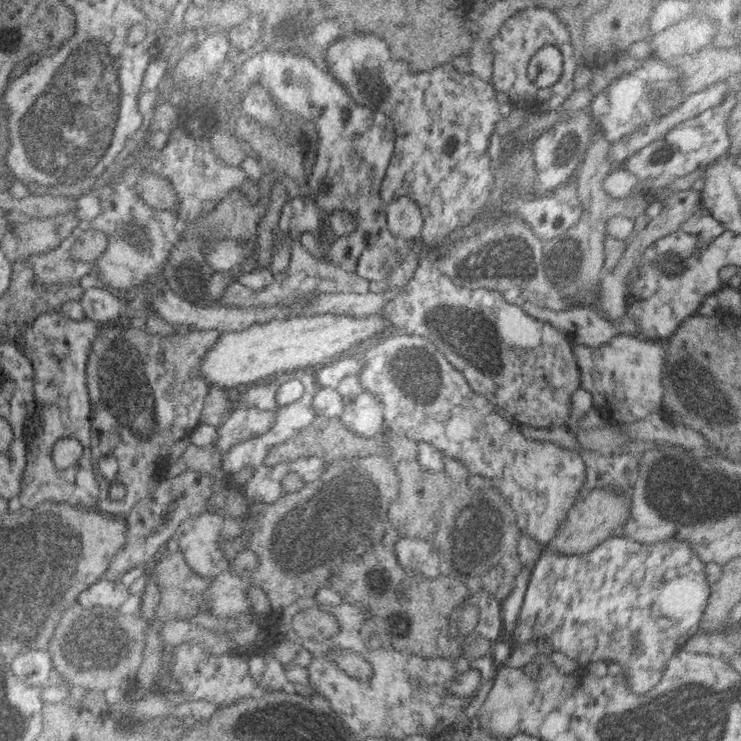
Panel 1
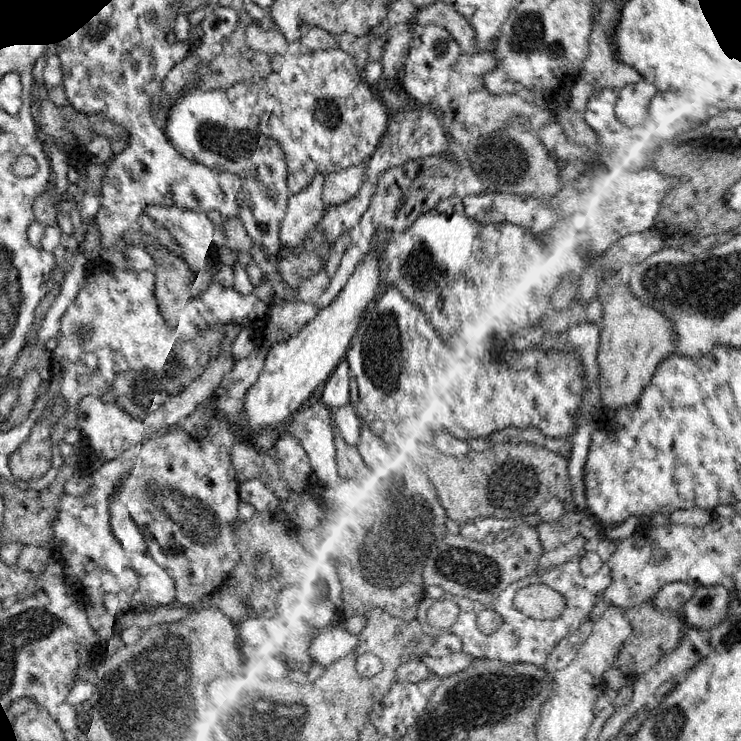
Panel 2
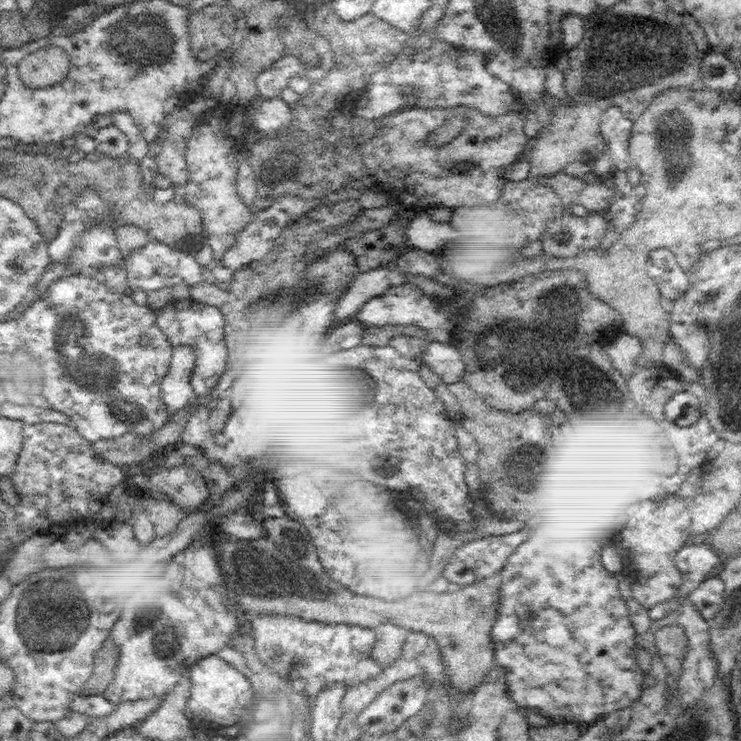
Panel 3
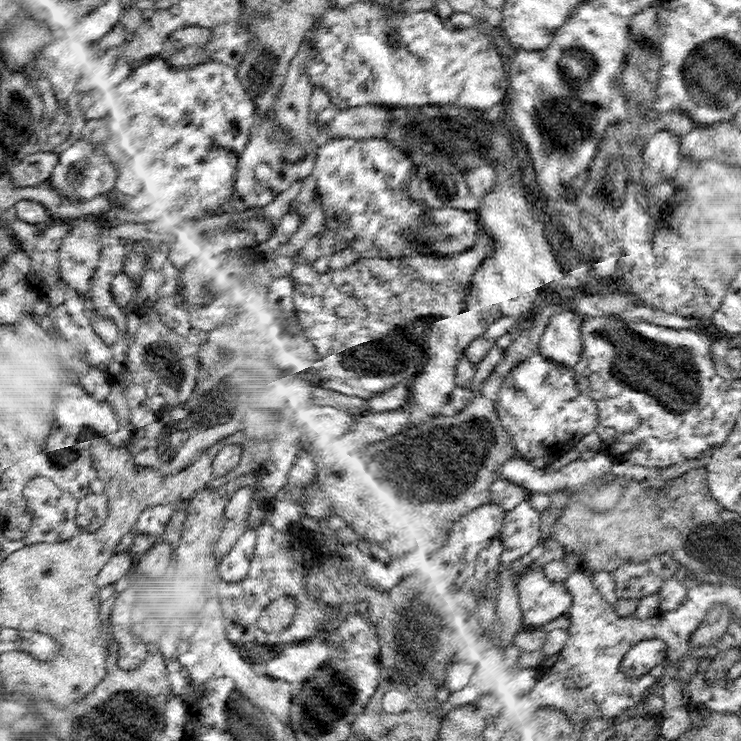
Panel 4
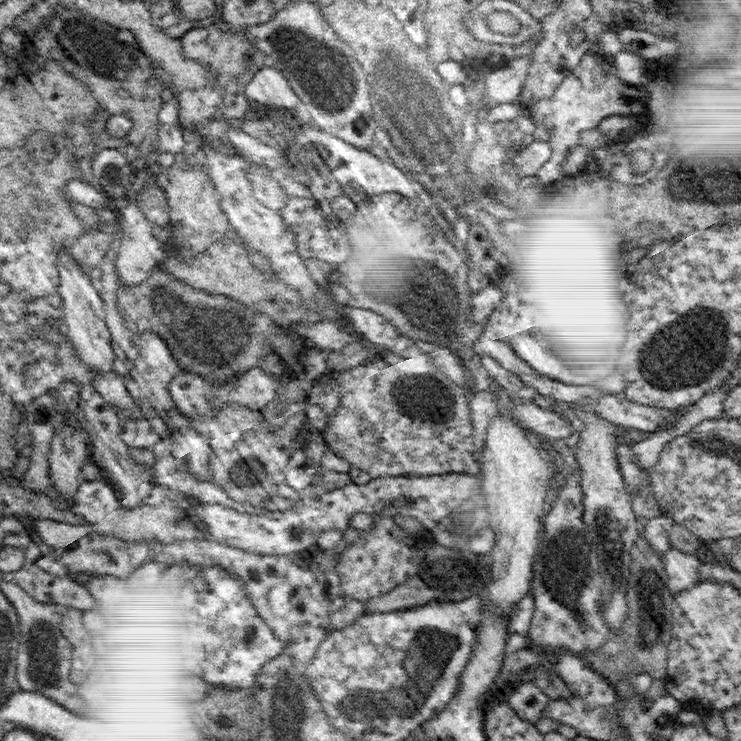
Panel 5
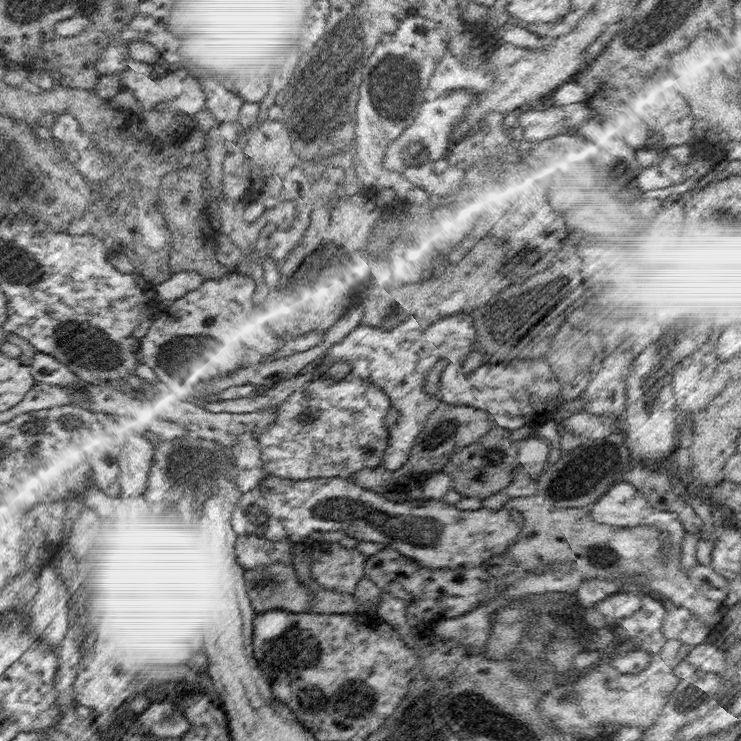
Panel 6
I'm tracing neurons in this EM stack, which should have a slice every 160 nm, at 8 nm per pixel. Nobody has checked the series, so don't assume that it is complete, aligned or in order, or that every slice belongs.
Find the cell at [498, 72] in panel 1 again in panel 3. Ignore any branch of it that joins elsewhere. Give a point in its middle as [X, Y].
[0, 438]

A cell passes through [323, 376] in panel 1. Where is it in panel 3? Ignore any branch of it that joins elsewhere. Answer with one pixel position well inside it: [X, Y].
[346, 335]

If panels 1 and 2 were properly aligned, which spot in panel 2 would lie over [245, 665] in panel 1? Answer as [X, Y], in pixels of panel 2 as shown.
[402, 684]

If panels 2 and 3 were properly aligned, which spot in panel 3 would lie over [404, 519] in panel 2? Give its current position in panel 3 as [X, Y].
[518, 356]

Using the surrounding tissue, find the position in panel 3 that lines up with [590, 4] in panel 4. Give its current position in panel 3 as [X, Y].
[159, 696]

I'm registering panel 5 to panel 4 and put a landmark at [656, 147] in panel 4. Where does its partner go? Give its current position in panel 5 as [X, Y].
[656, 552]

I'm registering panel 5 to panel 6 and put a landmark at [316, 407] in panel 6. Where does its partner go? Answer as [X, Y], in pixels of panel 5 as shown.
[419, 391]

